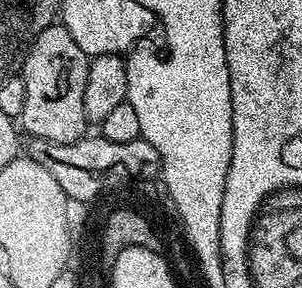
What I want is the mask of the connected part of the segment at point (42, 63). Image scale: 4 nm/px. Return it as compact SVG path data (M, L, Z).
M56 21L46 27L27 48L21 64L21 78L25 85L22 130L30 137L41 137L54 143L75 143L84 138L89 128L85 113L85 85L90 68L89 56L77 41L73 41L62 22Z

